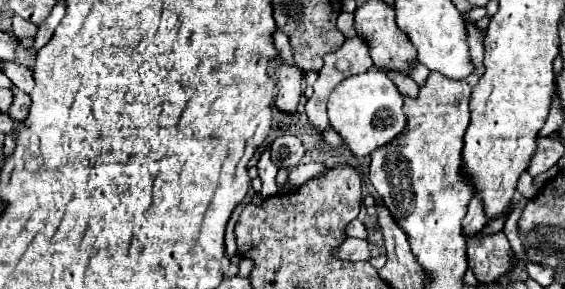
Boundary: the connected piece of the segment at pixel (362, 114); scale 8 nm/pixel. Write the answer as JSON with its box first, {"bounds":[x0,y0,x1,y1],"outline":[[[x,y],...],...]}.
{"bounds":[327,68,405,156],"outline":[[[371,68],[363,74],[349,76],[329,96],[327,112],[333,130],[345,140],[355,156],[369,156],[371,150],[391,142],[405,128],[405,114],[401,110],[403,98],[397,86],[387,78],[383,70]]]}

